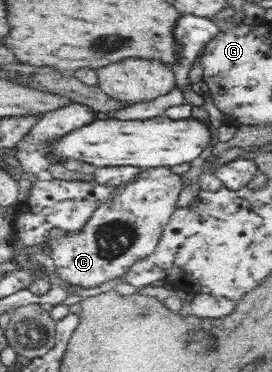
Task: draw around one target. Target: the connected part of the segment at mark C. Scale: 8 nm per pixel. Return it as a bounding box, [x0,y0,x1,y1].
[47,167,183,289]

